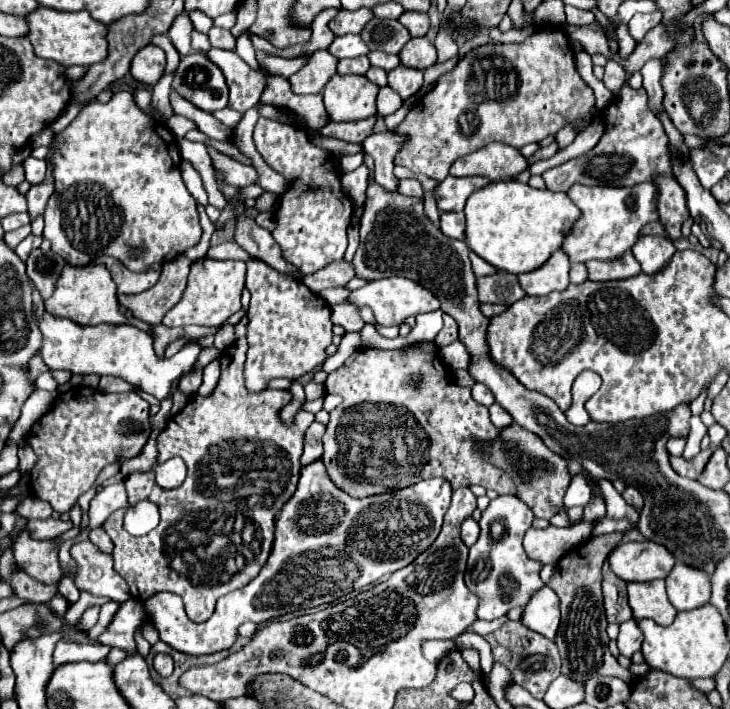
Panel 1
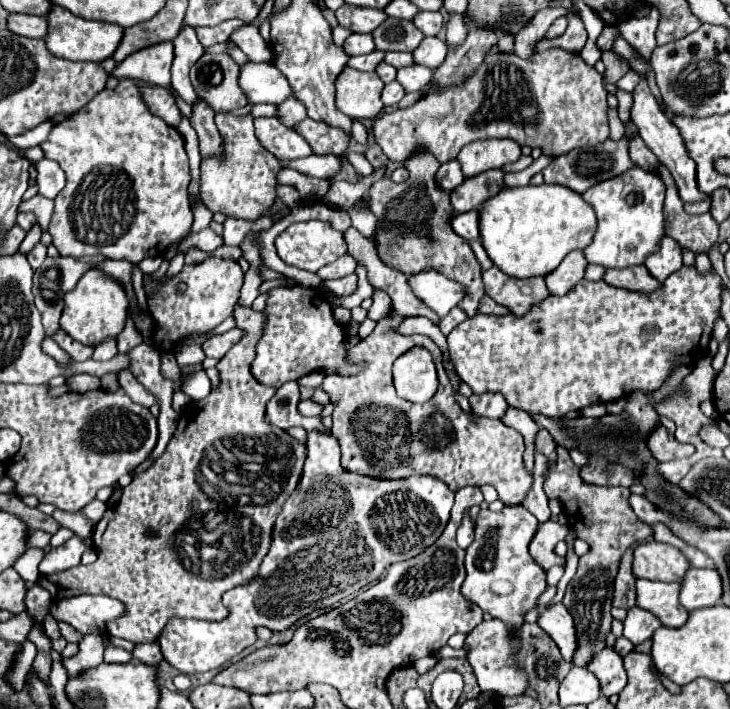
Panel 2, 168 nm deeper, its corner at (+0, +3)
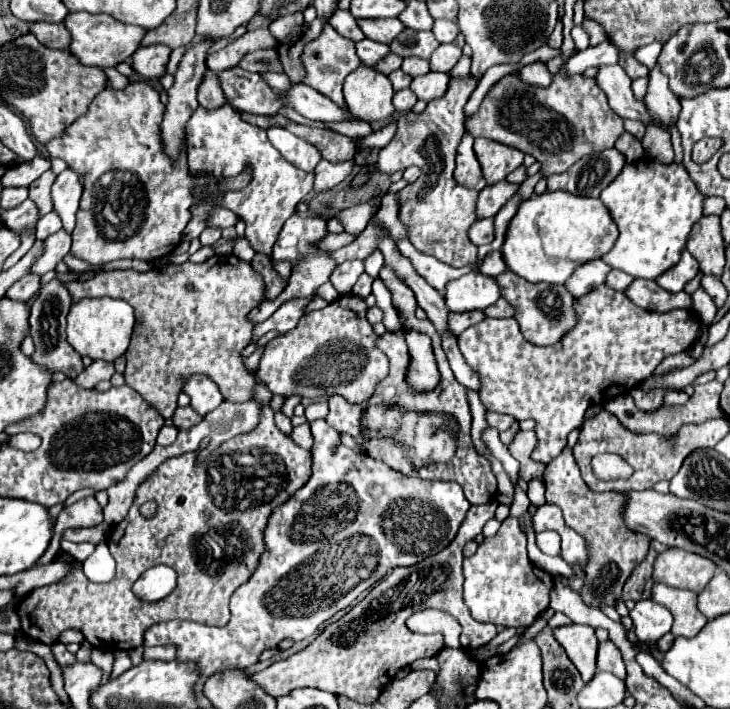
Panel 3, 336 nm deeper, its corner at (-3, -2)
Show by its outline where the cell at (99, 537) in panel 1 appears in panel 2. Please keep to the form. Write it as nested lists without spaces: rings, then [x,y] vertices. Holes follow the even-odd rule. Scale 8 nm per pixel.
[[[86,634],[80,640],[80,652],[74,658],[62,658],[62,664],[68,670],[68,676],[76,676],[86,668],[102,664],[104,643],[100,635]]]

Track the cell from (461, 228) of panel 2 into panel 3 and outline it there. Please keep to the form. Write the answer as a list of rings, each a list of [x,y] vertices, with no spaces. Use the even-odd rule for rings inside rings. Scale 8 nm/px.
[[[479,219],[479,221],[469,229],[469,239],[471,239],[475,245],[491,243],[493,237],[495,237],[493,219]]]

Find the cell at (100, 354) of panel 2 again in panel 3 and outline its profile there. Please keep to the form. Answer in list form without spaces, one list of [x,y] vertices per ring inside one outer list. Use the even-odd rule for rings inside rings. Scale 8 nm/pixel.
[[[95,361],[95,363],[91,363],[91,365],[75,379],[75,383],[81,385],[83,389],[93,389],[99,381],[109,381],[113,375],[115,375],[113,363]]]

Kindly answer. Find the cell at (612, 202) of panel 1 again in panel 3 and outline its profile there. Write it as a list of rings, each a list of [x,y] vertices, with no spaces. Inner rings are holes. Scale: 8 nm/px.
[[[639,159],[625,165],[617,179],[601,193],[601,201],[609,207],[619,227],[615,247],[601,259],[633,277],[659,277],[671,269],[685,251],[689,231],[703,215],[703,199],[705,195],[697,191],[697,185],[679,163],[663,165],[655,159]]]

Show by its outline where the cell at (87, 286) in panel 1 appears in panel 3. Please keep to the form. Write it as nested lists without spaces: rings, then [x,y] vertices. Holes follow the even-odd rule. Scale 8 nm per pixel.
[[[81,299],[75,305],[71,305],[71,311],[67,315],[67,341],[83,357],[91,357],[93,361],[115,361],[129,347],[133,323],[133,307],[121,299]]]

